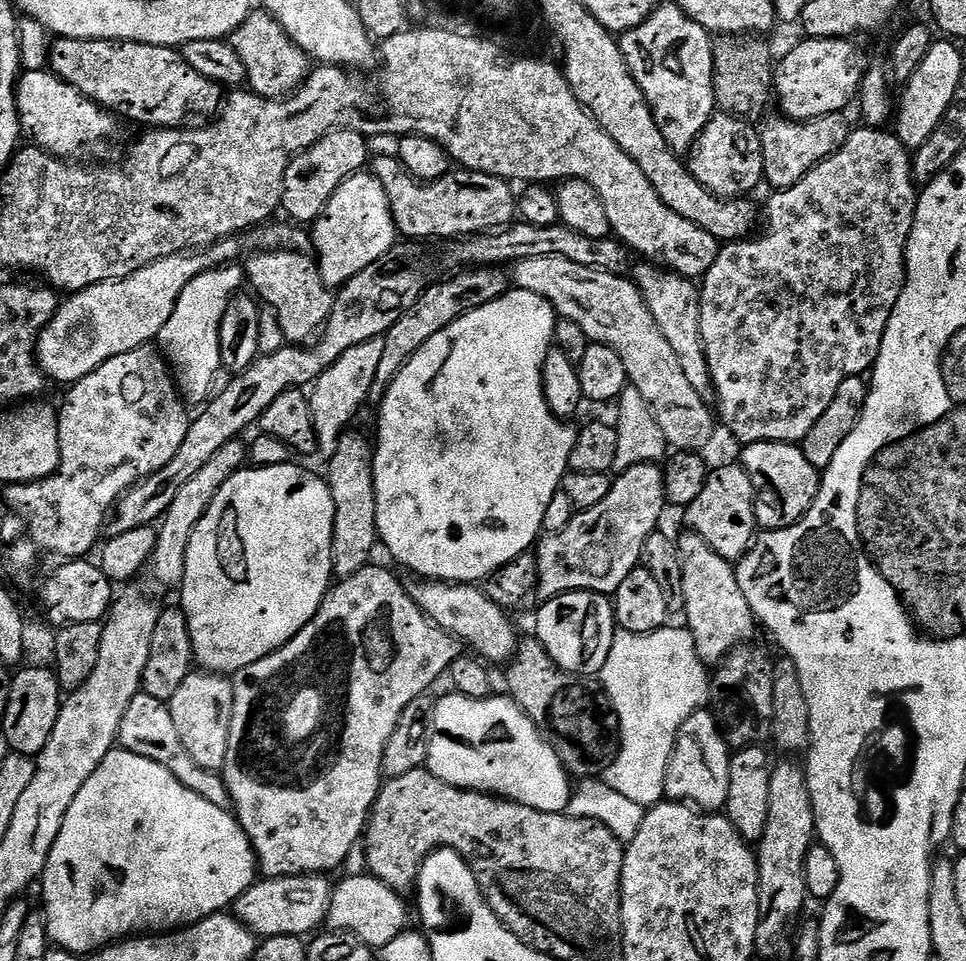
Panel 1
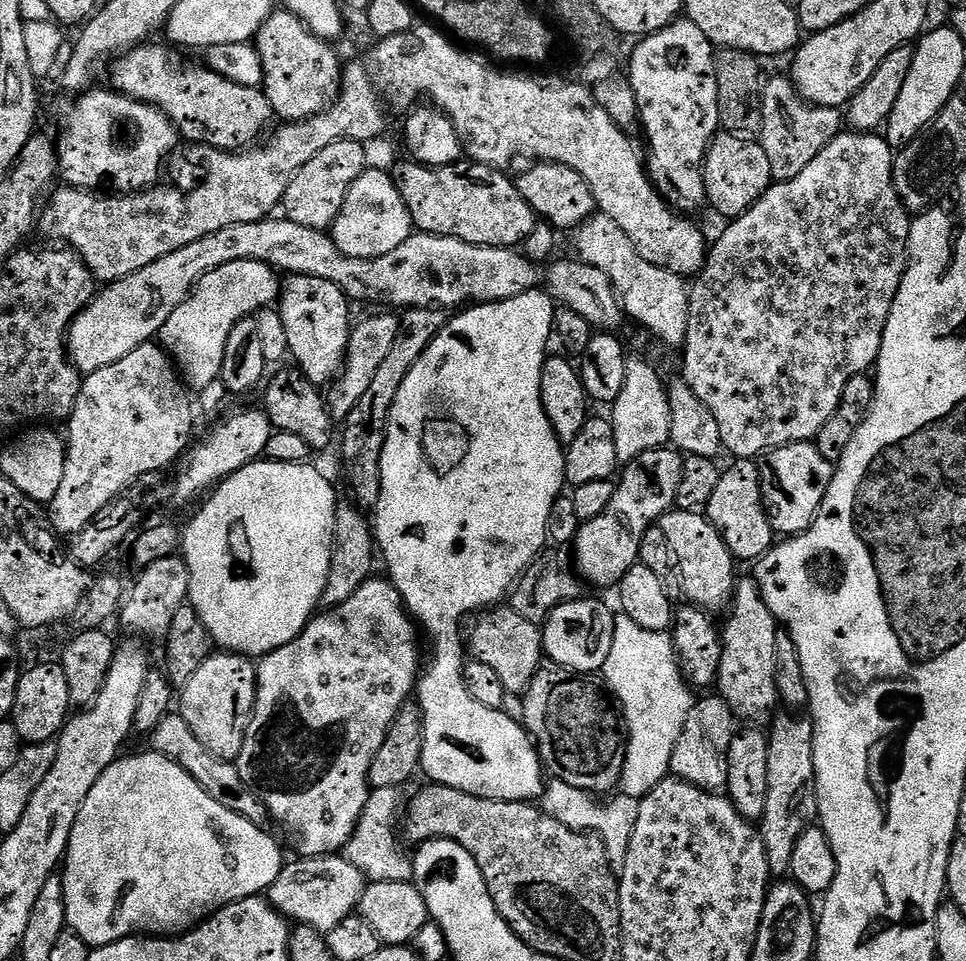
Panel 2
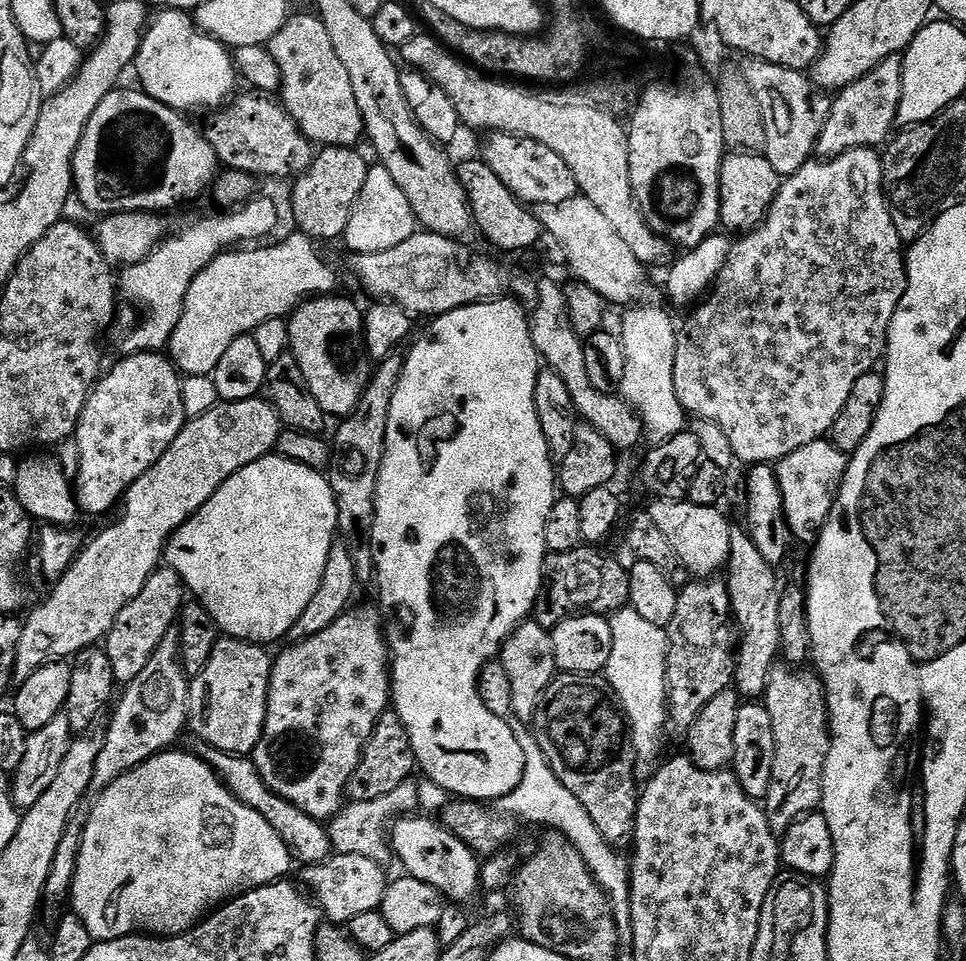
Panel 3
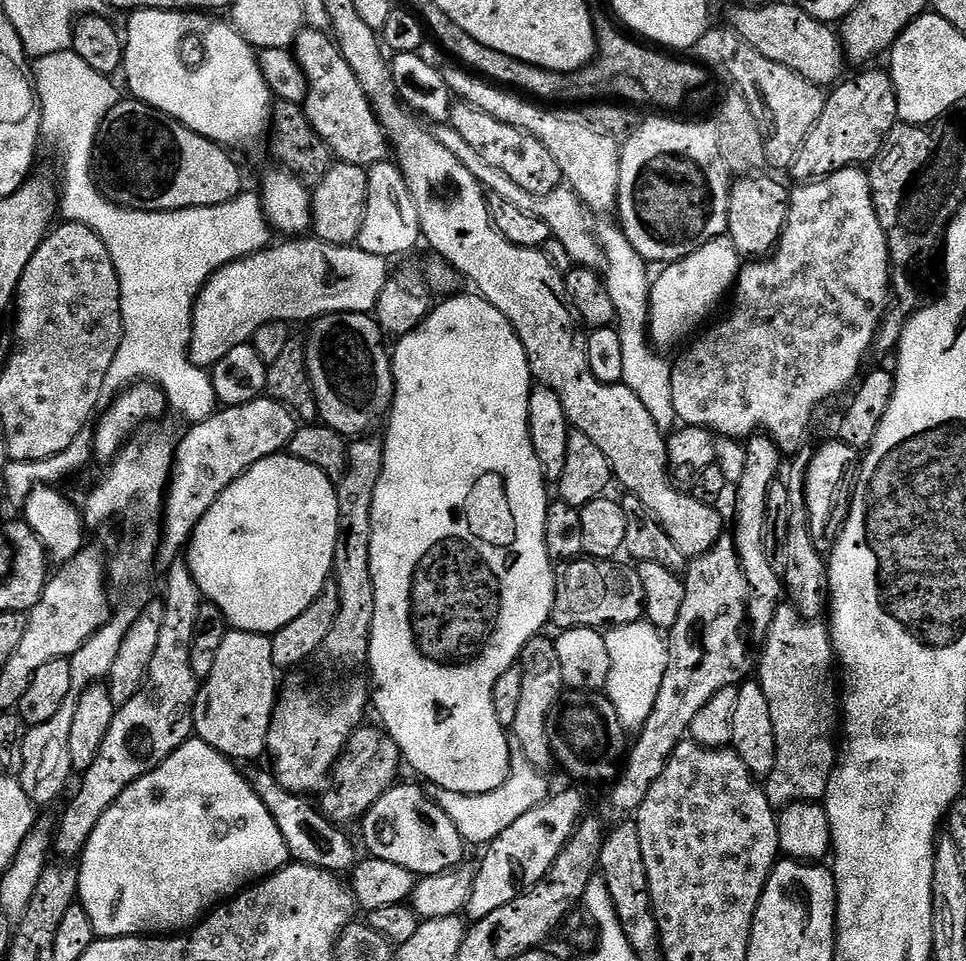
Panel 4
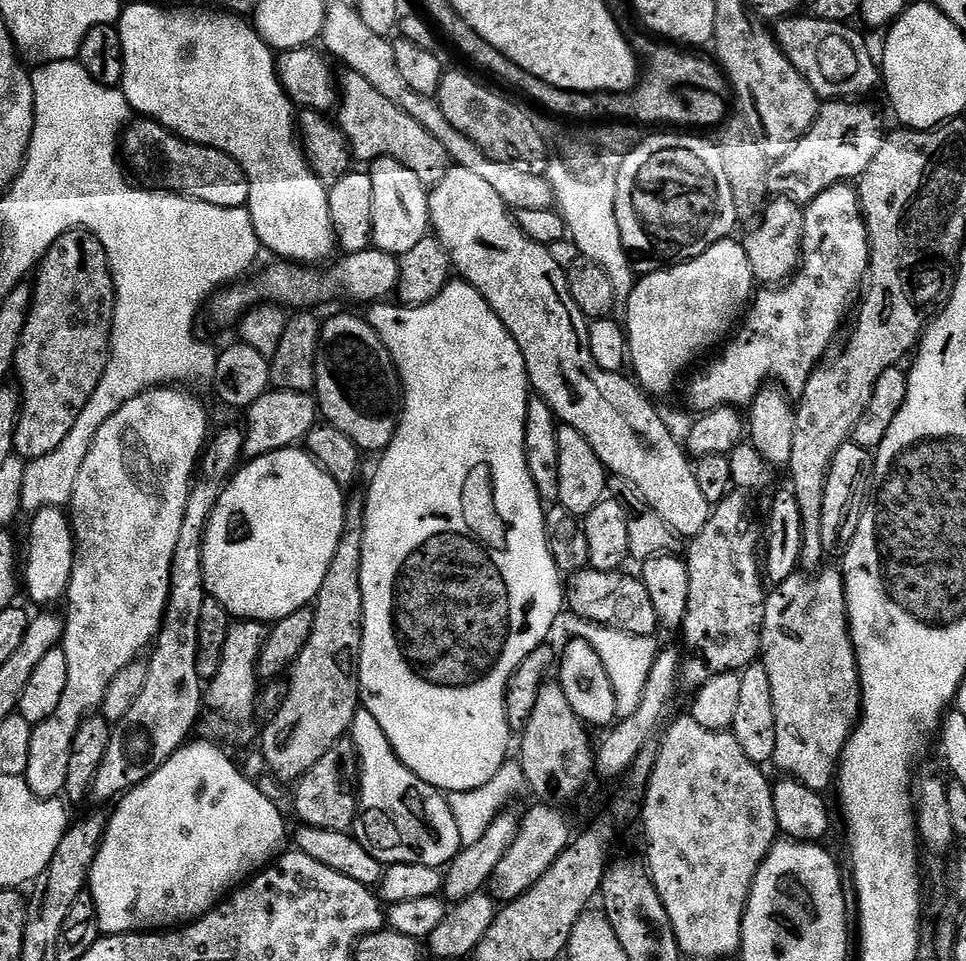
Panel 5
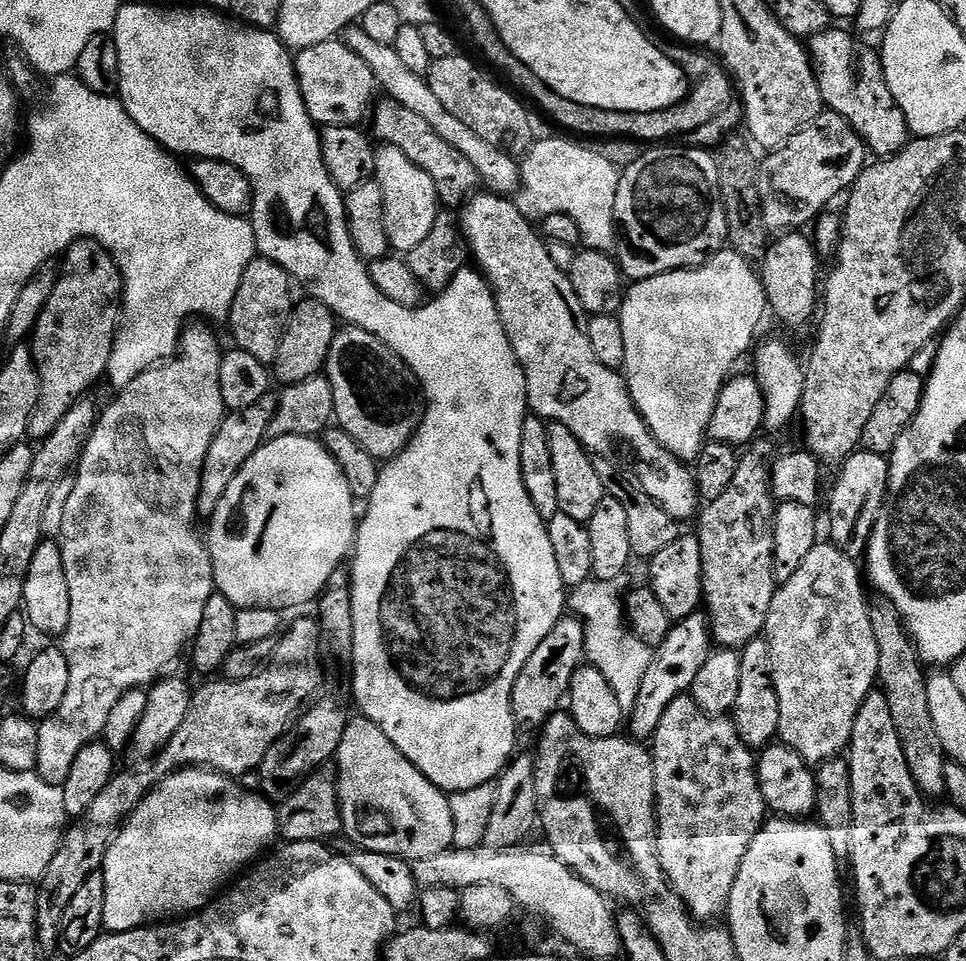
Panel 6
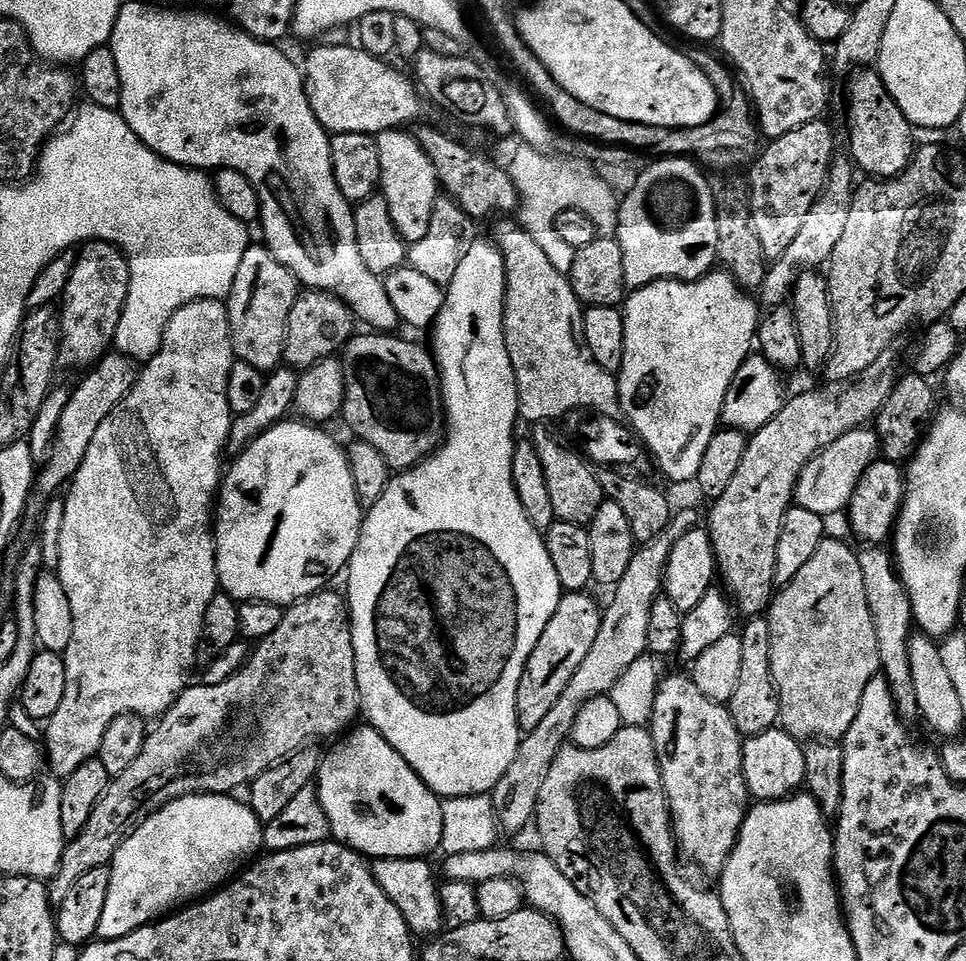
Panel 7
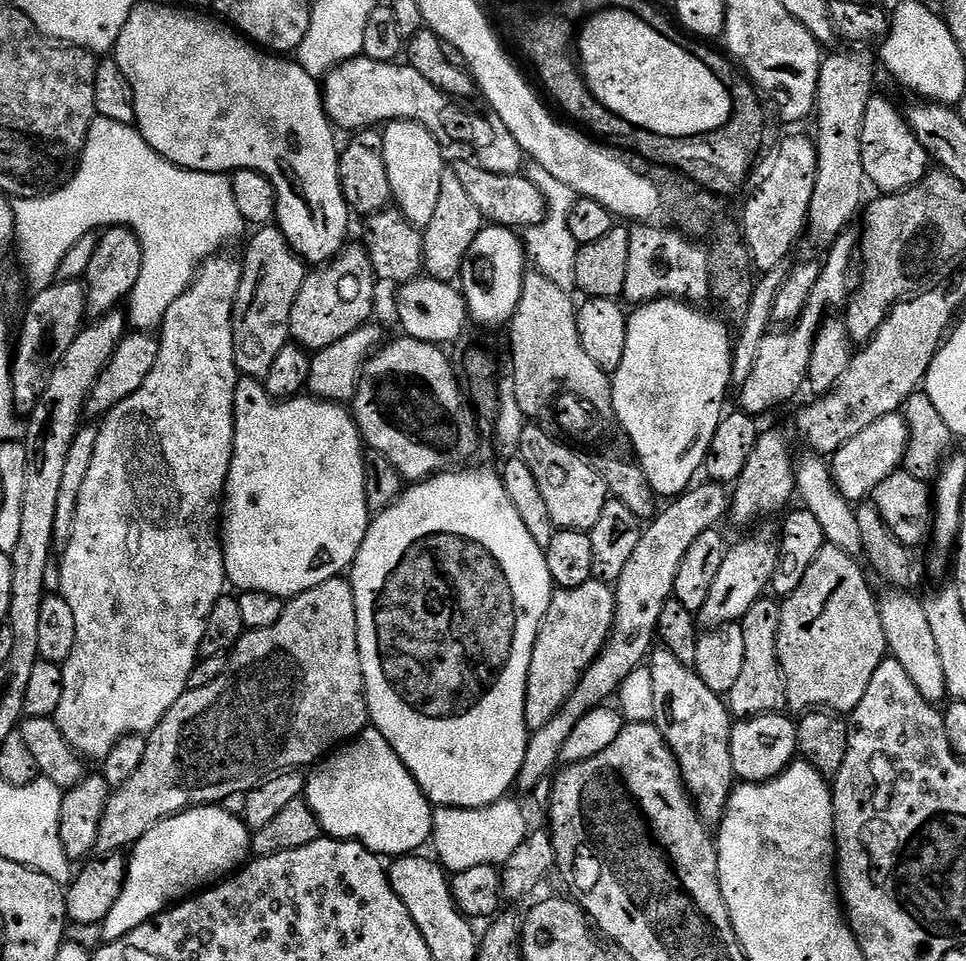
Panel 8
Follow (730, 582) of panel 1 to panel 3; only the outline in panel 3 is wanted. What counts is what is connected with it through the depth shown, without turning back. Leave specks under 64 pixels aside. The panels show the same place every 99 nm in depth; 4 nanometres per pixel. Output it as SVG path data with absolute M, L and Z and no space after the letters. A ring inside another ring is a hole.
M659 498L651 501L646 510L654 523L662 529L662 535L674 546L674 554L678 554L680 565L685 573L692 578L712 578L716 572L725 567L730 558L730 534L734 524L723 516L716 506L698 506L691 503L687 498L679 500L661 500Z

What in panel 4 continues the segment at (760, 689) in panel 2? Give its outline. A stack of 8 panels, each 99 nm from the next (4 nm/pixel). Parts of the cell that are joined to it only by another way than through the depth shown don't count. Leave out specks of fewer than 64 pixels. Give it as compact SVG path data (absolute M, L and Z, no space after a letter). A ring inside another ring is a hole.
M757 434L747 437L744 444L746 450L746 466L742 470L742 478L734 485L736 492L736 532L734 539L742 562L746 582L748 583L748 615L747 627L757 638L767 636L770 622L774 622L774 614L786 596L786 589L781 573L774 563L770 551L770 525L768 522L768 495L770 486L777 483L780 472L782 453L772 437Z

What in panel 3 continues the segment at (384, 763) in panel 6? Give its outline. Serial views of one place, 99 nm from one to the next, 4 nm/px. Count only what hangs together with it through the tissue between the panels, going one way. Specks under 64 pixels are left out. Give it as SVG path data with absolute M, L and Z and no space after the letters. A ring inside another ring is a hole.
M424 814L405 815L392 824L390 839L395 859L397 861L400 859L404 863L403 871L409 876L413 876L430 886L434 886L449 901L468 900L476 891L481 891L482 864L478 859L477 853L469 848L468 845L463 844L454 833L449 832L439 819L429 818Z

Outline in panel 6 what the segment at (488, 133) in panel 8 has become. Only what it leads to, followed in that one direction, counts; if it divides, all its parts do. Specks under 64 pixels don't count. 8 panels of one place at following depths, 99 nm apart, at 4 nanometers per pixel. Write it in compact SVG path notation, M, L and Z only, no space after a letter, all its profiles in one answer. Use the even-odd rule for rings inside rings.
M343 39L318 42L318 46L299 49L295 53L294 63L302 102L306 102L306 110L316 125L359 125L360 119L369 115L378 96L376 79L374 74L370 74L370 66L366 66L354 50L344 45Z

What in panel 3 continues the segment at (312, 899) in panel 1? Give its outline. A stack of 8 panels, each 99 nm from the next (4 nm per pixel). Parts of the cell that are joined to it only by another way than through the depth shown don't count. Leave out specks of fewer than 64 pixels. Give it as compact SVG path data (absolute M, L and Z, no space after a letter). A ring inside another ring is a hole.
M333 854L324 861L323 864L309 864L303 869L304 882L303 887L314 897L315 903L318 905L321 913L331 923L346 926L354 918L358 918L358 914L366 914L367 912L377 911L383 905L384 895L388 890L390 876L387 876L385 865L379 864L371 858L364 858L355 854Z

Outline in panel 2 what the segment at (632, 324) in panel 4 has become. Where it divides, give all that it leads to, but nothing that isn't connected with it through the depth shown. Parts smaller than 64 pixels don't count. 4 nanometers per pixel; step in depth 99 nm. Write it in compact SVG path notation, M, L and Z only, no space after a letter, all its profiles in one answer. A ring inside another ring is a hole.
M631 357L627 364L625 385L610 408L615 446L621 465L629 464L648 450L665 447L671 441L670 406L665 381L657 370L642 358Z

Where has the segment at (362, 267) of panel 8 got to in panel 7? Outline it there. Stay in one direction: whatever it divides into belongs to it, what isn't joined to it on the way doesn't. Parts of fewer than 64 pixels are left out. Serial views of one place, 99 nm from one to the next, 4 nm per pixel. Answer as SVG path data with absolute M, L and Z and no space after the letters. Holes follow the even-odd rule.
M315 290L301 291L300 297L294 302L294 310L290 310L290 322L286 326L284 364L303 370L320 360L331 360L352 339L357 328L356 317L337 296Z

